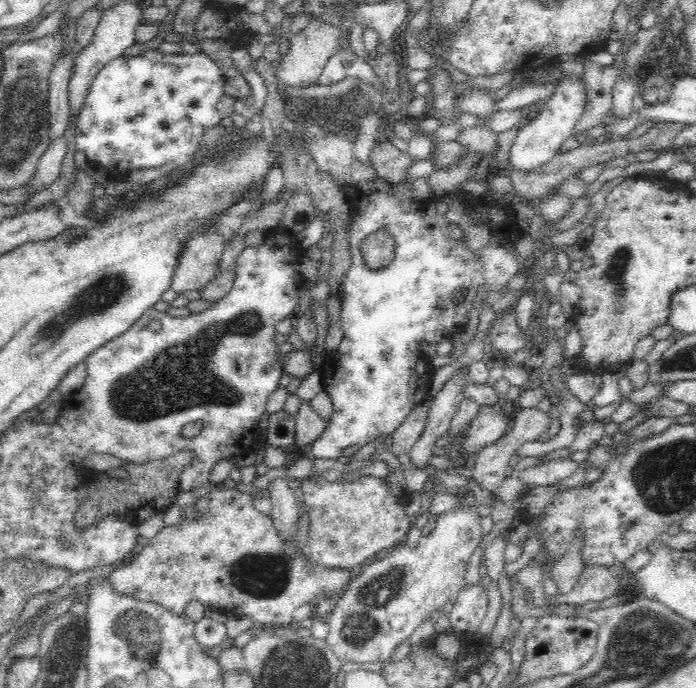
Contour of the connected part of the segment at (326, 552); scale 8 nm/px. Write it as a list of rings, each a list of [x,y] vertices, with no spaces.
[[[311,476],[301,481],[301,489],[310,525],[307,545],[310,560],[329,570],[359,569],[376,552],[404,542],[413,526],[414,518],[404,511],[408,496],[392,497],[384,479],[362,476],[353,482],[338,483]]]

